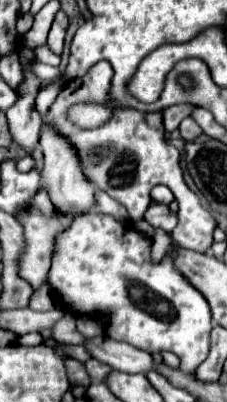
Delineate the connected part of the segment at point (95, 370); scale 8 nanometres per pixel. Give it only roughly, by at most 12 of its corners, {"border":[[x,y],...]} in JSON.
{"border":[[88,359],[84,363],[86,373],[94,383],[102,383],[112,371],[108,365]]}

